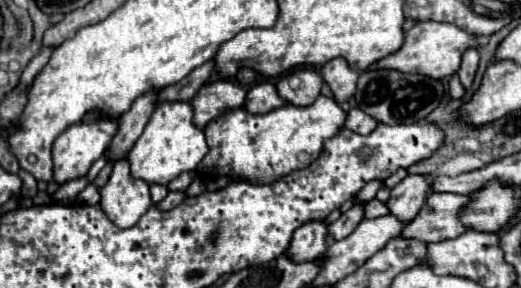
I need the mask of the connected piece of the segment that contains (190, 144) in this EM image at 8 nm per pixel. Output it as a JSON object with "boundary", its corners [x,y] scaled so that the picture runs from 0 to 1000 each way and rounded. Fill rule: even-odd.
{"boundary":[[[313,351],[301,365],[274,469],[248,524],[244,559],[251,573],[251,608],[263,622],[282,628],[286,642],[321,642],[351,594],[370,594],[397,524],[401,510],[393,497],[393,462],[370,427],[370,365],[363,351]]]}

